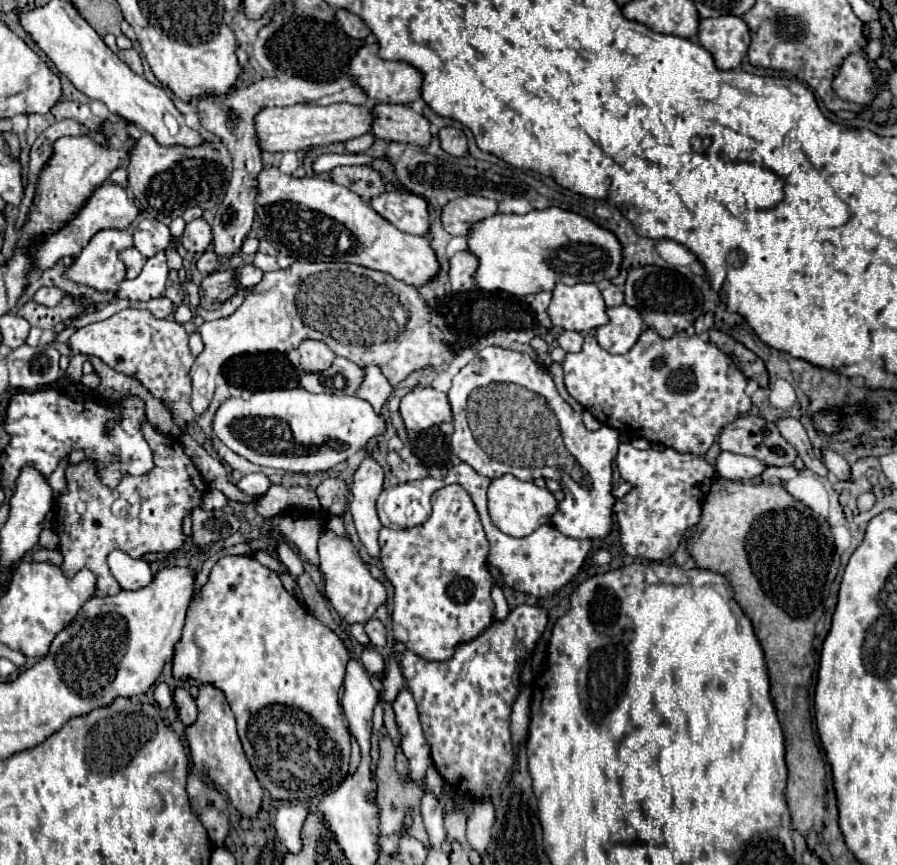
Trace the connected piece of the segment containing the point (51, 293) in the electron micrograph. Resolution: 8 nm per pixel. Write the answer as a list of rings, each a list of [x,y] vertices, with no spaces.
[[[40,288],[34,294],[34,302],[42,304],[42,306],[56,306],[62,300],[64,292],[60,292],[60,288]]]

